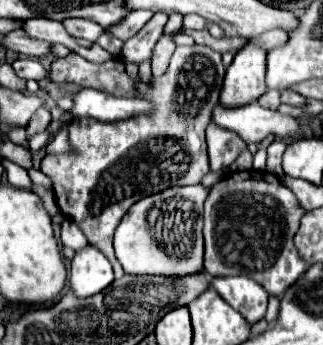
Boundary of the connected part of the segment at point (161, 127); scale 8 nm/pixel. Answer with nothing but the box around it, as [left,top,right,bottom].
[40,46,224,278]

